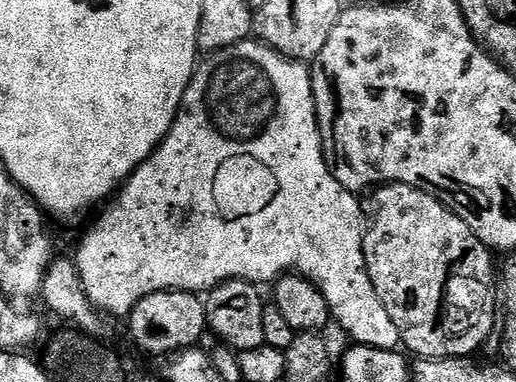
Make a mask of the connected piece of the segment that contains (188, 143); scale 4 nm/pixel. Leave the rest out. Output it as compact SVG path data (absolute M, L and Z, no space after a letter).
M247 40L232 48L215 50L210 58L197 63L192 80L182 97L176 120L168 132L168 136L154 149L154 154L144 165L137 166L134 173L126 179L113 199L114 206L107 205L98 223L82 238L76 253L76 265L80 272L82 286L95 307L107 316L113 314L129 315L130 310L144 296L152 296L152 292L161 290L188 290L191 292L209 292L215 286L231 280L245 280L255 284L273 283L287 272L302 274L309 278L324 292L324 300L328 300L330 317L335 323L342 325L342 330L359 346L371 346L381 350L398 350L402 337L392 324L392 316L388 316L388 308L380 304L380 296L376 296L376 288L372 288L372 280L366 271L364 260L364 236L368 225L367 215L362 215L362 206L358 203L359 195L352 190L344 189L336 180L328 154L322 151L324 139L322 129L318 127L317 106L314 103L314 89L310 79L311 67L294 58L286 58L272 47L265 46L257 40Z

